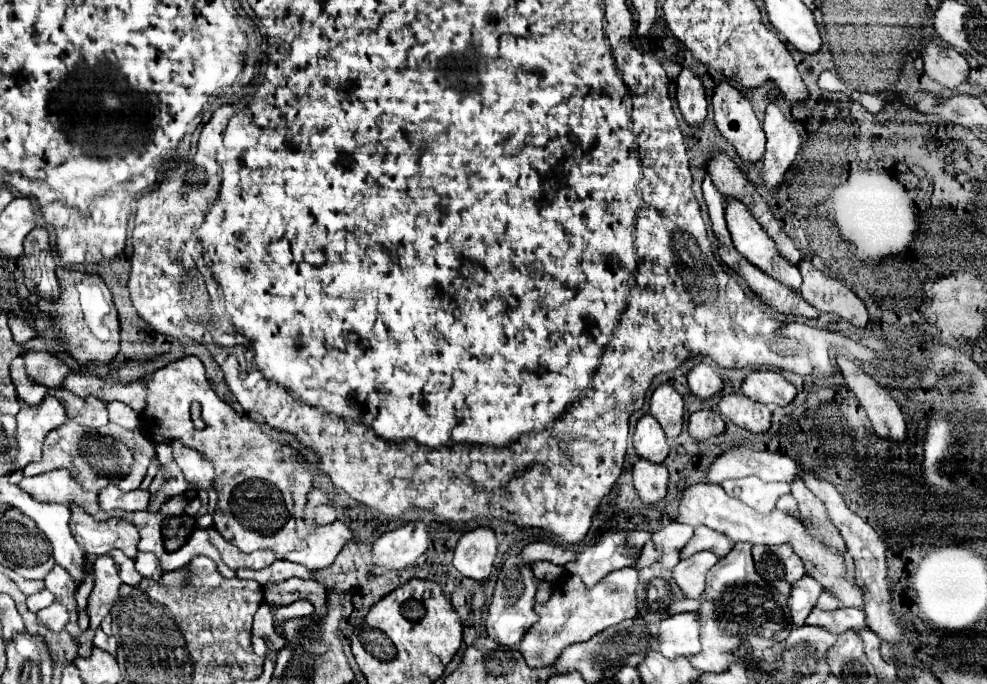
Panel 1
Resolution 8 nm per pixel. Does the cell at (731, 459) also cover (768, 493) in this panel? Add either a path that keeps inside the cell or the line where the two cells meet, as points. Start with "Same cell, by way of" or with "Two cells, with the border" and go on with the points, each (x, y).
Two cells, with the border (722, 485), (726, 480), (747, 478), (748, 476), (757, 476), (758, 478), (760, 478), (760, 480), (763, 480), (767, 483), (791, 483)

